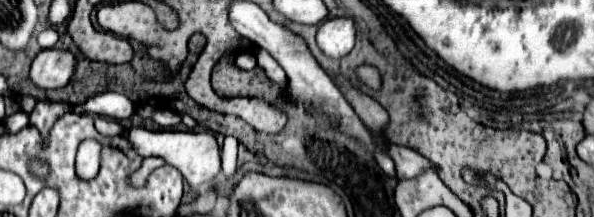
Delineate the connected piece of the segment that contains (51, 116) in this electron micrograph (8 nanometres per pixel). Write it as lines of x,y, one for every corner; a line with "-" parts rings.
40,101
36,105
36,109
30,113
30,125
34,125
44,139
48,139
48,131
54,123
54,119
58,119
60,115
68,113
70,105
66,103
52,103
52,101

